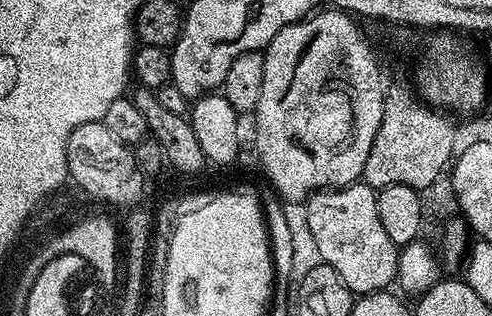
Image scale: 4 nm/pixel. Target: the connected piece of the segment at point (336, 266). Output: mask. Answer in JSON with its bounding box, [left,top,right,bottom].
[304,180,399,296]

